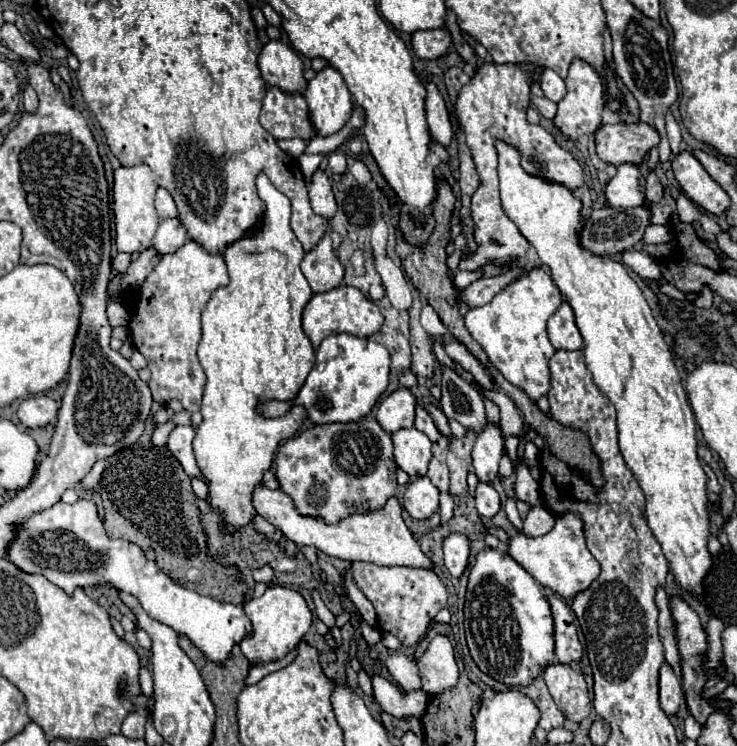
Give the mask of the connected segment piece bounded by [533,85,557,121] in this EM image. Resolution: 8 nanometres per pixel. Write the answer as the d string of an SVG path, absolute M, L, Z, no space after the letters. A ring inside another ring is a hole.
M533 85L533 105L537 107L537 111L539 111L545 119L553 121L553 117L555 117L555 113L557 113L557 105L543 95L543 91L539 89L539 85Z

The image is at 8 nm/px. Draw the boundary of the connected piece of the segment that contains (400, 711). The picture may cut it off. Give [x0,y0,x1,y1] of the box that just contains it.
[371,675,429,717]

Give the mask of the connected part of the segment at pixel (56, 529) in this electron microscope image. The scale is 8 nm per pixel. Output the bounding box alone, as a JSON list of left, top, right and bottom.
[7,499,253,665]

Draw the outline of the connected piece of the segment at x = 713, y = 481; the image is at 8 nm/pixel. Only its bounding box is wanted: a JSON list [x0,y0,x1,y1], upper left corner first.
[701,461,721,493]

